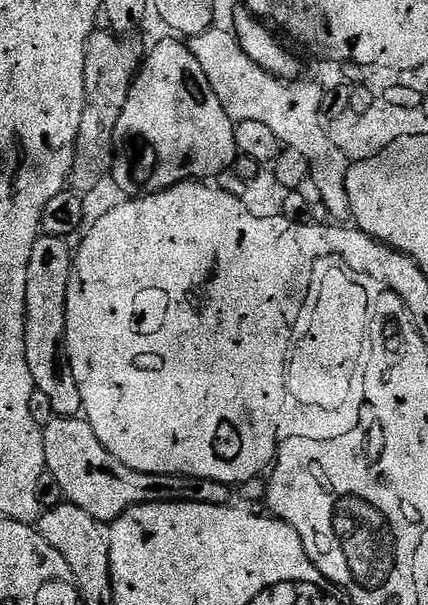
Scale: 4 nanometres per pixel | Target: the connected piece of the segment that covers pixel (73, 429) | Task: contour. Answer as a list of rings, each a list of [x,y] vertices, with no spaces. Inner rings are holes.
[[[58,421],[51,425],[46,435],[48,463],[46,471],[56,475],[60,483],[63,498],[69,504],[88,511],[92,519],[103,523],[113,523],[117,517],[124,515],[137,505],[144,503],[164,503],[165,501],[191,501],[209,505],[230,505],[232,501],[231,486],[216,483],[216,479],[200,479],[184,475],[156,475],[136,471],[100,443],[86,425],[73,421]]]

